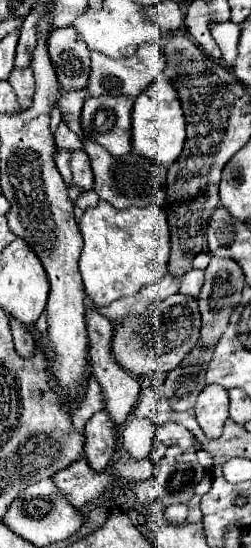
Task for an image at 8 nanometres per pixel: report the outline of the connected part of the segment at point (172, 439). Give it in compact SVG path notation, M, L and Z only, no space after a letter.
M167 422L157 430L157 440L163 442L167 448L169 446L179 446L181 450L189 450L195 446L195 436L183 428L177 422Z

